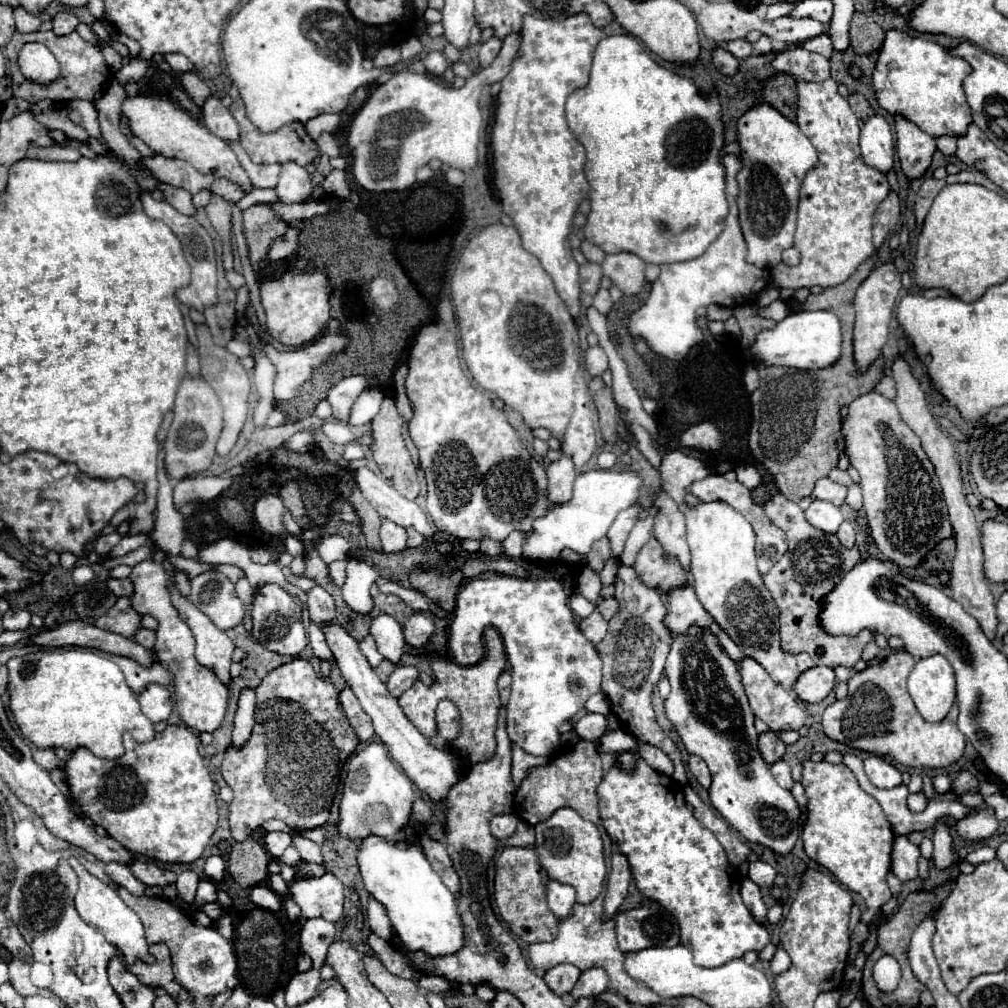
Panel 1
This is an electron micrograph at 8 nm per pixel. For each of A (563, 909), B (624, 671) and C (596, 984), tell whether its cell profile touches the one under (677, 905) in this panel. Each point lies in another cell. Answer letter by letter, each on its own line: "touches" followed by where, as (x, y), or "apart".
A: apart
B: touches (676, 781)
C: apart

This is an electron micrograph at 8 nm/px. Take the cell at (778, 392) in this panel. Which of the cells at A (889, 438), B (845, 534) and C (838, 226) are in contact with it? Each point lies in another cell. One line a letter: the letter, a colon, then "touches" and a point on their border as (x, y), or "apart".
A: touches (842, 436)
B: apart
C: touches (850, 275)

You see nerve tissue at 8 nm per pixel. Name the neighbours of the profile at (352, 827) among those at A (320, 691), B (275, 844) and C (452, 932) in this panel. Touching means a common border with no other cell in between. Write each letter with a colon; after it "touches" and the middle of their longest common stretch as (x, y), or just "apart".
A: touches (351, 755)
B: apart
C: touches (380, 836)

